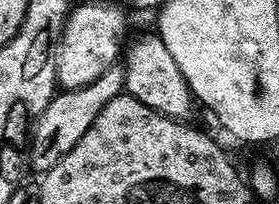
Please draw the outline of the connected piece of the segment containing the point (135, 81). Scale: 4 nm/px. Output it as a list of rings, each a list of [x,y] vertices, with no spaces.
[[[158,34],[143,35],[140,39],[132,38],[131,52],[125,55],[124,82],[126,94],[139,99],[141,105],[149,105],[162,115],[180,121],[190,120],[191,114],[197,108],[197,100],[192,95],[181,69],[177,69],[177,61],[173,61],[169,49],[165,49],[165,41],[159,39]]]

